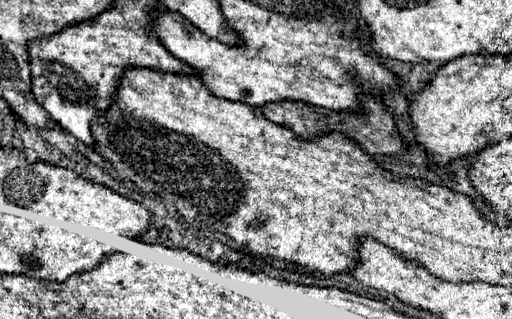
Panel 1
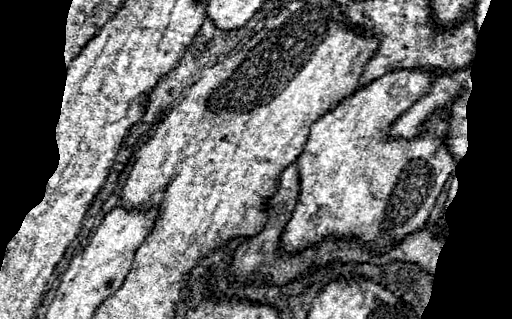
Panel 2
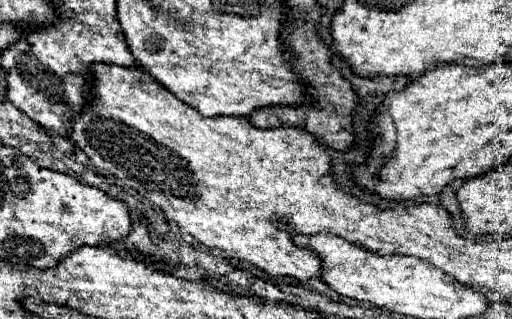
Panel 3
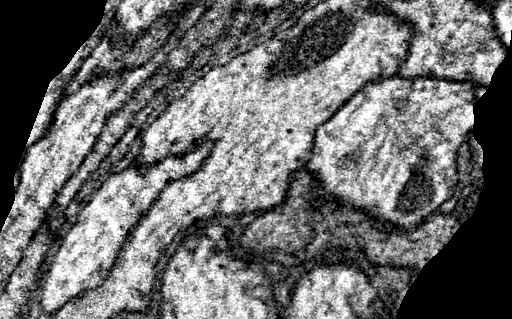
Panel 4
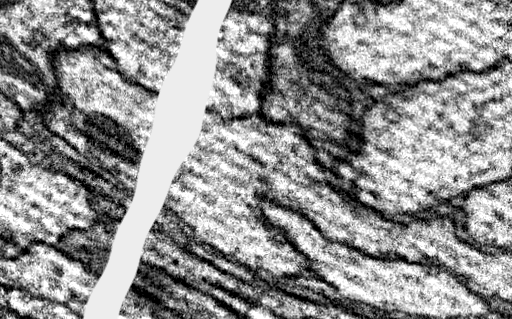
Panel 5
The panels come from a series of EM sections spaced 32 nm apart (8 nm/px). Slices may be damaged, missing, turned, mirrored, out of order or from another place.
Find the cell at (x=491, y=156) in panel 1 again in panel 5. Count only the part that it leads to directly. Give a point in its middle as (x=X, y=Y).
(x=500, y=215)

